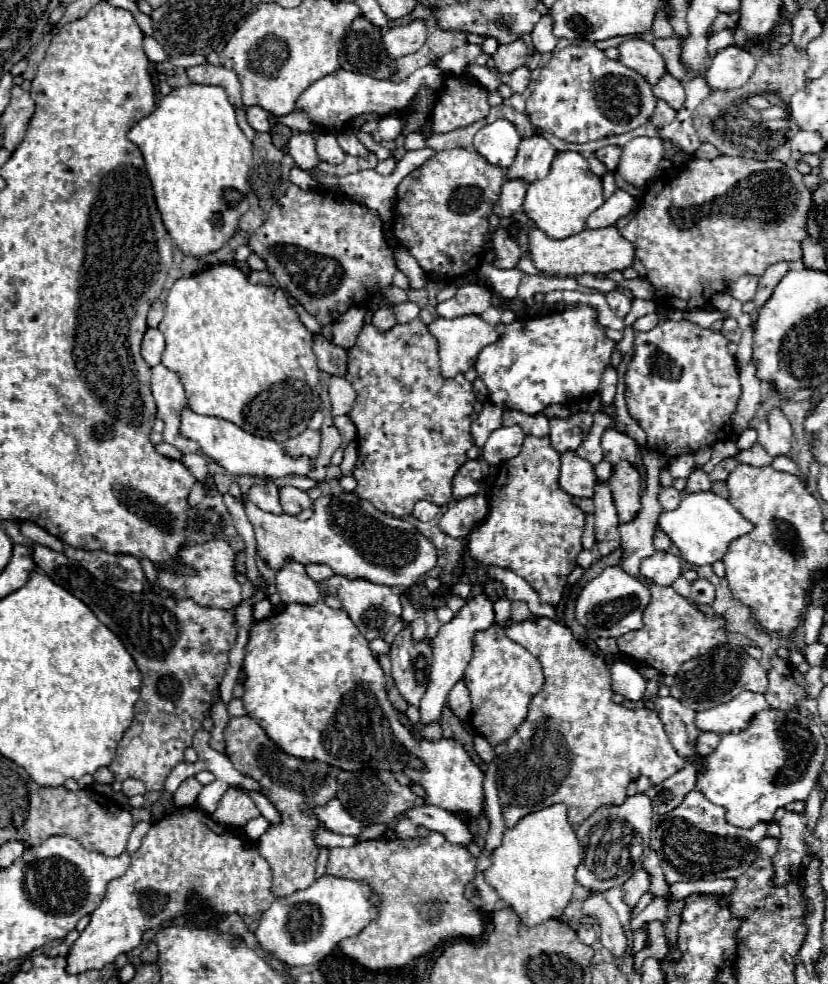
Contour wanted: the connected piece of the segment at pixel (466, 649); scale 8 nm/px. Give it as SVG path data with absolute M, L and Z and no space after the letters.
M481 594L471 598L459 614L455 614L455 618L451 622L447 622L445 626L441 626L437 638L433 640L433 666L431 666L431 678L427 684L427 692L423 694L423 700L419 704L419 714L421 714L421 724L437 724L441 718L441 710L447 704L447 696L451 692L451 688L463 678L465 666L469 664L471 652L473 652L473 634L479 630L489 628L495 622L495 614L493 614L493 604L491 600Z

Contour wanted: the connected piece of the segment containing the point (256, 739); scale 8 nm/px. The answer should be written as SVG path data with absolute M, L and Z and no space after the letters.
M249 716L229 720L229 726L225 728L225 744L233 766L261 782L265 790L263 794L283 814L283 822L271 824L269 830L257 840L257 846L261 846L261 856L273 866L273 894L281 898L309 888L315 882L315 860L319 854L319 846L313 842L313 830L321 826L309 810L313 806L323 806L335 796L337 780L331 766L325 766L323 762L305 762L277 750L263 728Z

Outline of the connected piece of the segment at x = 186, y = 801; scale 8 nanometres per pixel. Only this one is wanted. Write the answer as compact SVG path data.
M195 777L187 778L187 780L181 782L177 792L173 794L173 802L175 802L177 808L191 806L191 804L195 804L199 792L201 792L201 784L195 780Z

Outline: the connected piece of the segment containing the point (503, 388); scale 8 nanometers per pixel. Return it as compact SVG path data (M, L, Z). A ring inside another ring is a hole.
M573 304L543 318L515 320L513 324L505 326L505 334L479 354L475 368L489 390L489 400L495 406L501 410L541 414L543 408L551 404L567 404L567 400L581 400L583 396L597 392L603 370L611 364L611 354L615 348L617 344L607 338L605 328L599 324L597 310L589 304Z

